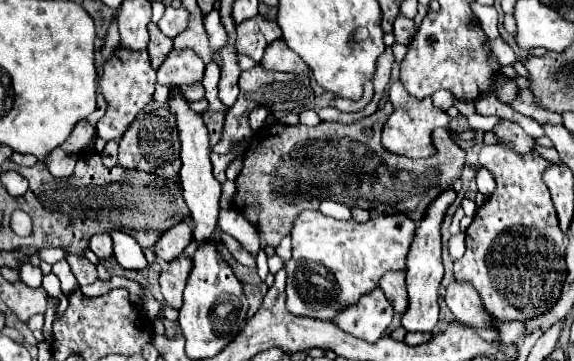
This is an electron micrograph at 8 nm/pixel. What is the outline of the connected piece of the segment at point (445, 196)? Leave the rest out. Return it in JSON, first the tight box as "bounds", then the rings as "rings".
{"bounds":[401,189,455,333],"rings":[[[445,189],[435,203],[431,203],[431,207],[427,209],[427,215],[421,219],[419,227],[415,229],[415,239],[411,243],[411,251],[407,255],[407,291],[409,291],[409,305],[407,311],[401,317],[401,325],[405,331],[409,333],[425,333],[425,331],[433,331],[437,325],[437,317],[439,317],[439,283],[443,279],[443,265],[441,265],[441,221],[443,215],[447,211],[447,207],[455,201],[455,189]]]}

